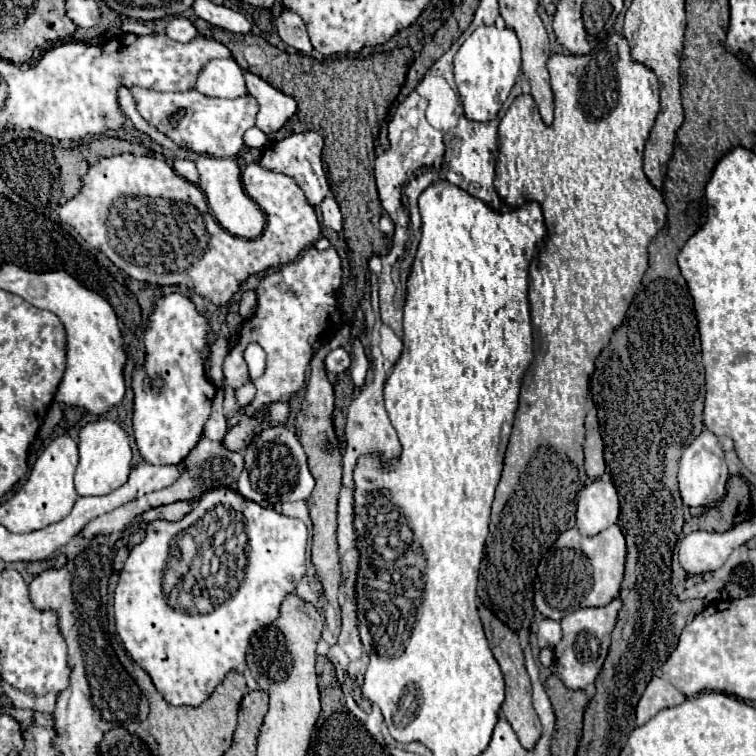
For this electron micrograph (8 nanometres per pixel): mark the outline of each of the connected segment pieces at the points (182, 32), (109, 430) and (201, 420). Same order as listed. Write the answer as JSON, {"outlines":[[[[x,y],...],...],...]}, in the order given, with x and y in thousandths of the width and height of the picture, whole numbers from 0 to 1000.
{"outlines":[[[[237,21],[237,24],[226,24],[221,29],[221,48],[234,56],[253,56],[258,48],[263,48],[263,42],[253,26]]],[[[131,553],[110,563],[104,574],[104,616],[99,624],[99,648],[104,656],[147,653],[168,638],[173,624],[173,585],[163,566],[142,553]]],[[[224,389],[216,392],[192,434],[192,481],[181,484],[176,492],[176,519],[179,519],[179,540],[176,540],[176,569],[179,585],[187,603],[205,616],[237,614],[263,585],[269,574],[269,563],[279,545],[279,529],[284,524],[284,511],[271,500],[271,471],[274,471],[274,423],[258,410],[258,402],[239,392]]]]}

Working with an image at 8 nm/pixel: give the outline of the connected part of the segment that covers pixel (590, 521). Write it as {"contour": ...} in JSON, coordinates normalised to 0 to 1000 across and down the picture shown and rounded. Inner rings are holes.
{"contour":[[[792,632],[766,651],[763,698],[771,709],[787,709],[819,688],[819,656],[808,635]]]}

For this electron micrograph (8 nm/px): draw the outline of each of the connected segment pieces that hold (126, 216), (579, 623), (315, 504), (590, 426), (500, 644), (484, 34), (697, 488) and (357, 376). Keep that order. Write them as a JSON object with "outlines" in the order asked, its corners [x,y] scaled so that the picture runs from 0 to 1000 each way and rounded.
{"outlines":[[[[157,204],[128,212],[110,233],[107,254],[78,272],[78,286],[83,294],[97,299],[112,315],[112,320],[120,323],[120,328],[136,333],[173,368],[205,378],[247,378],[282,402],[298,405],[308,389],[319,384],[319,376],[329,365],[382,349],[396,339],[398,331],[427,315],[419,278],[406,270],[401,251],[396,243],[390,243],[390,238],[385,238],[385,233],[374,233],[374,228],[358,228],[345,217],[329,217],[319,228],[319,238],[324,255],[353,286],[351,304],[340,317],[324,317],[295,304],[274,272],[271,257],[250,238],[234,233],[218,212],[202,206]]],[[[813,791],[808,799],[798,804],[766,804],[742,820],[745,847],[734,854],[734,892],[745,899],[750,910],[771,913],[787,902],[803,870],[806,852],[808,852],[808,836],[813,831],[821,802],[824,802],[821,791]]],[[[455,429],[443,440],[443,447],[430,454],[427,460],[422,460],[422,466],[417,466],[414,476],[411,476],[411,500],[409,500],[409,511],[406,511],[406,521],[401,529],[401,537],[393,548],[390,556],[390,569],[393,569],[393,579],[401,587],[406,606],[409,606],[409,622],[417,632],[417,648],[409,656],[406,667],[409,667],[409,680],[411,680],[411,690],[414,690],[414,722],[411,722],[411,738],[414,738],[414,749],[419,754],[422,767],[427,770],[430,778],[430,812],[448,812],[448,799],[446,786],[448,786],[448,770],[451,770],[451,749],[448,749],[448,730],[446,730],[446,656],[451,648],[451,598],[448,598],[448,585],[440,569],[440,540],[443,540],[443,521],[440,521],[440,511],[433,500],[433,489],[430,489],[430,471],[433,466],[438,466],[440,459],[455,459],[463,451],[464,431]]],[[[782,542],[774,556],[776,579],[774,579],[774,622],[779,632],[792,632],[800,624],[798,608],[798,579],[792,571],[792,553],[790,542]]],[[[634,802],[634,815],[636,815],[636,823],[639,823],[649,862],[652,862],[655,873],[660,876],[663,889],[668,894],[668,929],[665,929],[668,950],[676,958],[676,963],[681,966],[681,971],[684,971],[687,981],[692,984],[692,989],[702,992],[702,989],[708,989],[708,984],[710,984],[710,979],[716,974],[716,958],[713,958],[713,950],[710,950],[710,944],[705,939],[705,931],[702,931],[702,902],[700,902],[700,894],[697,894],[697,886],[694,886],[692,860],[687,854],[687,844],[663,820],[657,820],[642,802]]],[[[636,34],[631,37],[602,71],[602,108],[607,119],[607,130],[615,146],[618,159],[644,161],[657,156],[665,135],[681,114],[684,101],[689,98],[689,66],[687,53],[679,40],[657,37],[657,34]]],[[[930,569],[903,598],[898,611],[898,648],[901,659],[909,669],[943,669],[959,656],[959,640],[962,640],[962,614],[959,614],[959,598],[951,590],[951,582],[943,571]]],[[[467,450],[467,481],[464,481],[464,497],[467,497],[467,505],[470,511],[480,511],[483,505],[483,497],[485,497],[485,489],[488,489],[488,474],[483,471],[483,463],[480,463],[480,455],[478,450]]]]}

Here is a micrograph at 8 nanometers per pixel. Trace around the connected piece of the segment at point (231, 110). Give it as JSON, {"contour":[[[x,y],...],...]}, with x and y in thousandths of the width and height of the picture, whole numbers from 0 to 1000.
{"contour":[[[173,114],[171,119],[176,124],[179,140],[189,153],[189,159],[194,159],[210,175],[216,175],[234,193],[282,209],[316,206],[319,198],[324,196],[321,180],[329,169],[337,167],[337,153],[343,148],[340,132],[329,124],[308,132],[298,132],[298,130],[269,127],[258,116],[247,122],[205,122],[205,119]]]}

